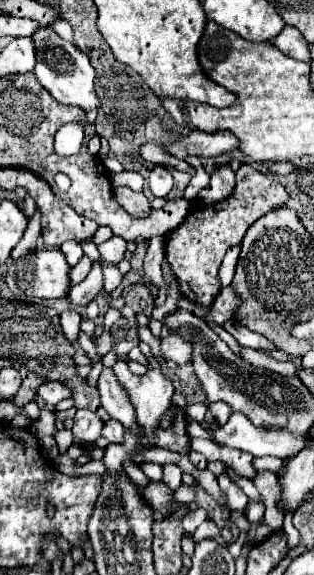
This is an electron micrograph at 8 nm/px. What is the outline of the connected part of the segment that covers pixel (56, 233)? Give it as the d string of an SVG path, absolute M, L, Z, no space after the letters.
M33 178L27 190L41 212L41 236L47 248L59 248L65 240L85 242L97 232L99 224L95 220L79 216L69 204L57 198L41 178Z

